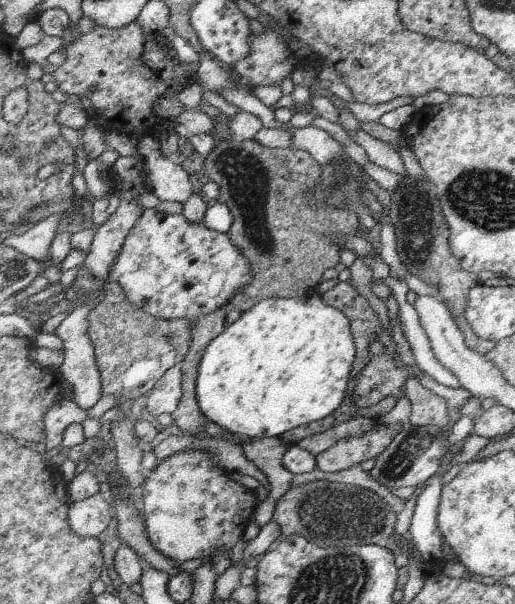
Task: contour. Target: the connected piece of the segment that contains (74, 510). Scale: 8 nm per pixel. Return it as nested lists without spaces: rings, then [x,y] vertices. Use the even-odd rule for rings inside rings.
[[[103,488],[82,501],[70,502],[68,517],[71,530],[85,538],[97,538],[110,525],[114,515],[109,501],[110,491]]]

